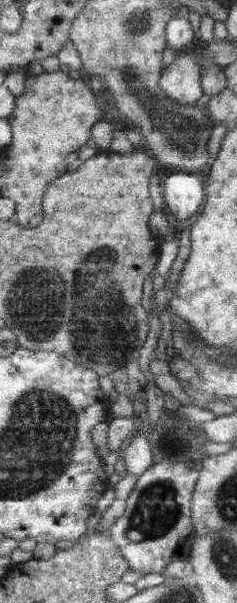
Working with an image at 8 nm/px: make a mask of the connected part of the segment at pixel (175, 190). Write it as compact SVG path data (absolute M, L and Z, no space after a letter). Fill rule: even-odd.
M175 172L164 181L164 208L176 225L188 223L205 199L204 184L199 176Z

